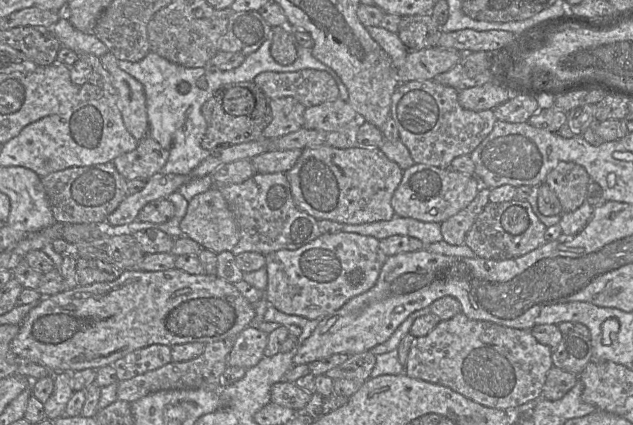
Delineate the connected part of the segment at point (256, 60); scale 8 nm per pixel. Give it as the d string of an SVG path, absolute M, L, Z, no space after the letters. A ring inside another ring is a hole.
M271 32L269 37L255 52L248 55L245 61L237 68L229 71L209 70L206 67L187 68L172 63L150 51L142 60L129 62L118 60L117 65L125 73L139 81L145 91L146 107L149 121L149 136L169 152L169 158L162 169L162 174L186 175L196 168L211 154L203 149L201 141L207 130L207 123L202 114L202 105L220 88L235 83L253 82L255 77L262 72L296 72L303 69L316 69L325 71L335 80L339 96L349 102L347 88L336 72L317 60L312 51L299 46L296 42L297 58L289 65L277 63L270 53L272 43ZM187 82L190 90L186 94L178 91L178 85Z

